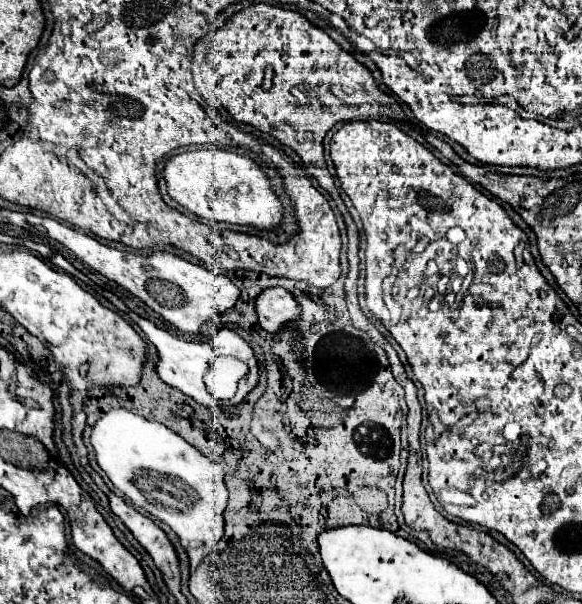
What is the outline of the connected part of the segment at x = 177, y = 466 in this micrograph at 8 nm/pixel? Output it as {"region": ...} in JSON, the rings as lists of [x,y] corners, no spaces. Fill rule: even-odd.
{"region":[[[111,409],[109,413],[105,413],[93,427],[91,445],[97,453],[97,463],[107,473],[109,481],[133,505],[145,509],[159,521],[167,523],[179,535],[191,565],[199,565],[209,553],[215,551],[215,545],[221,541],[225,533],[223,511],[227,507],[227,487],[223,481],[225,473],[219,463],[209,461],[203,453],[199,453],[193,445],[189,445],[183,437],[173,433],[163,423],[149,421],[127,409]]]}

